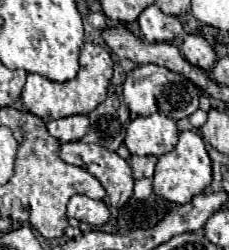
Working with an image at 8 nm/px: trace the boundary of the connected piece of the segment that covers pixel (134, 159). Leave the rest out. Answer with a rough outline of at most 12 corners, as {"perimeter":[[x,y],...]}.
{"perimeter":[[131,156],[135,180],[153,176],[155,156]]}

